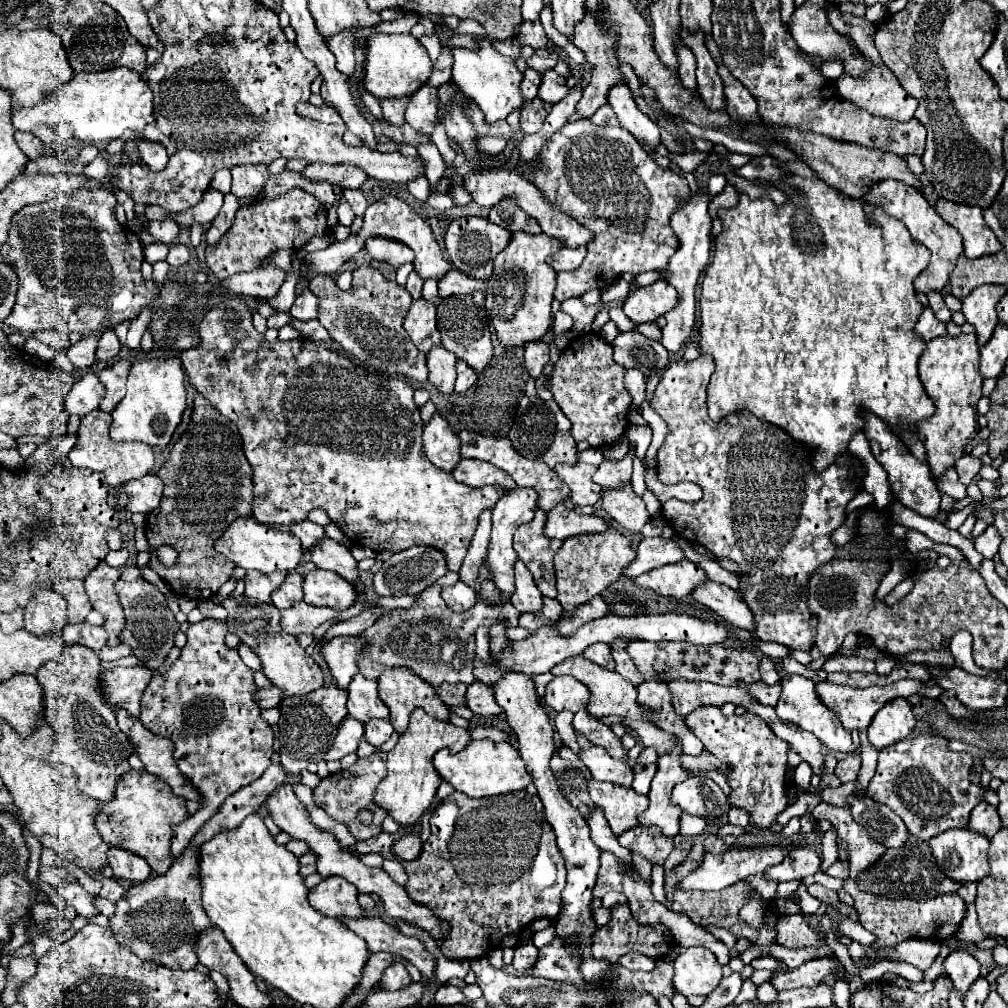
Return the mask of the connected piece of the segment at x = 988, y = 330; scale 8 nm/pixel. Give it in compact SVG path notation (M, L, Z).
M984 285L984 287L976 287L968 297L962 299L964 317L976 329L976 335L978 335L978 347L984 347L984 343L990 341L998 325L996 305L1004 297L1004 293L1006 293L1006 287Z

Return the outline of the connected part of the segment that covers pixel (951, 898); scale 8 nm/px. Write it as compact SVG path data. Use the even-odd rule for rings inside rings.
M846 889L846 891L854 899L854 907L860 913L860 923L878 937L874 943L876 949L892 947L910 937L942 941L946 937L952 937L958 931L964 915L966 915L966 905L956 893L938 895L938 897L926 899L926 901L908 901L908 899L880 899L880 897L868 895L860 889Z

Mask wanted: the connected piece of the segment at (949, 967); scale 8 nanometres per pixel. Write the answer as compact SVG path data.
M954 949L944 959L944 969L960 993L968 991L970 983L974 983L980 977L980 963L968 951L960 949Z

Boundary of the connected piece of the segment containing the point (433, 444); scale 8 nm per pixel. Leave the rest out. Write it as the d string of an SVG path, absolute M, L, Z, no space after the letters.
M434 415L432 421L424 427L424 453L430 463L438 469L452 473L460 463L458 455L458 437L450 429L448 421L440 415Z

